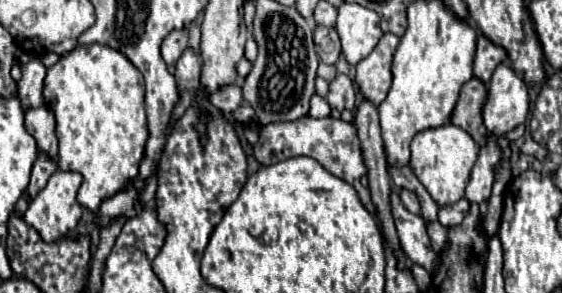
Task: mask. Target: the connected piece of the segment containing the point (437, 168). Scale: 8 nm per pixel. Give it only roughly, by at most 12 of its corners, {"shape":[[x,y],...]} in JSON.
{"shape":[[445,122],[411,142],[411,168],[437,204],[463,198],[479,146]]}

